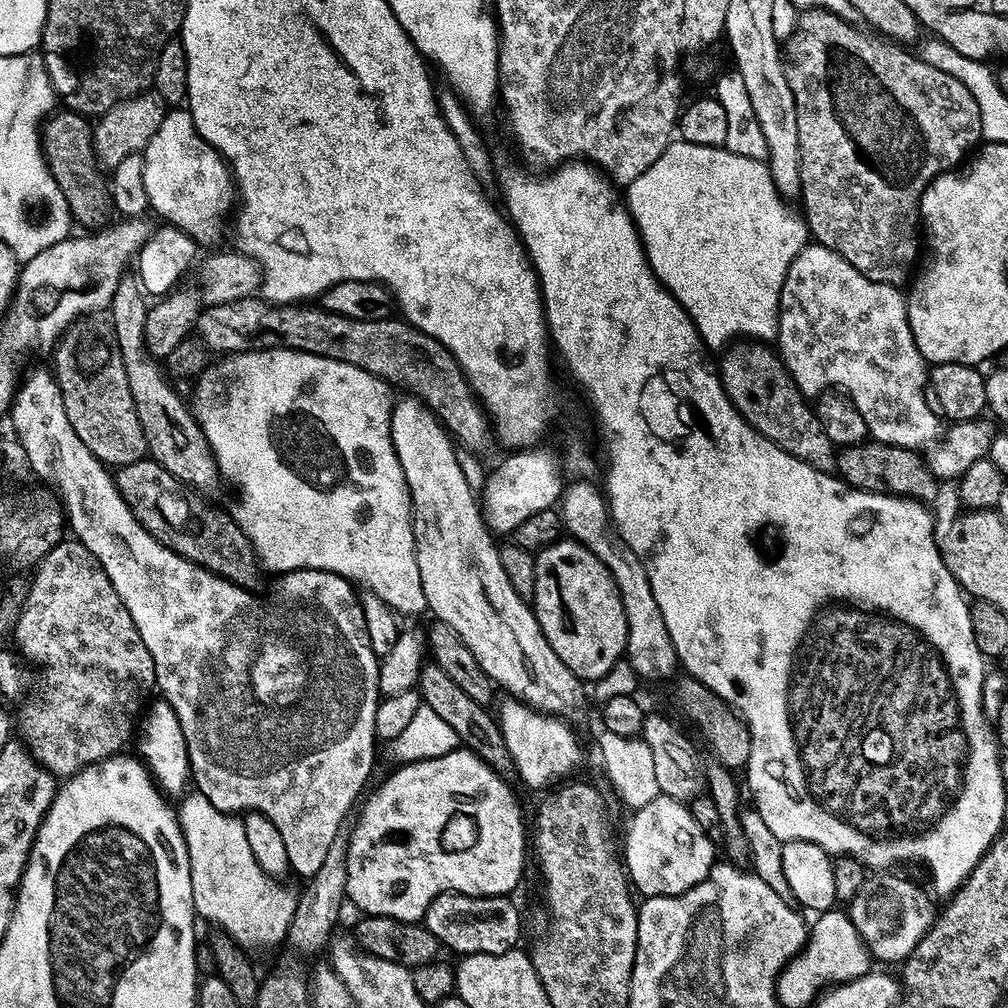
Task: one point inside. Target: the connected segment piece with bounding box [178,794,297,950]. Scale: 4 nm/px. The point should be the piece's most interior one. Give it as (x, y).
(228, 886)

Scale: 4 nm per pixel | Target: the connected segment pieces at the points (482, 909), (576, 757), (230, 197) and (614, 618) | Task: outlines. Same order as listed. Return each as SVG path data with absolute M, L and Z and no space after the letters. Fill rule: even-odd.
M440 893L424 912L423 927L437 936L445 949L453 948L459 954L489 952L502 954L517 947L516 939L520 936L520 912L511 904L508 896L462 896L460 893Z
M508 696L501 702L499 710L496 710L496 719L506 742L506 746L514 760L517 775L532 788L542 788L558 778L568 778L582 760L582 750L577 736L571 729L572 726L561 717L549 716L547 713L537 711L529 707L517 697Z
M176 106L165 111L162 126L154 130L154 138L143 150L145 162L145 186L148 207L161 216L173 228L181 228L187 236L191 236L197 245L212 244L220 236L220 227L224 219L233 211L238 200L236 182L228 161L216 152L200 137L198 130L192 125L192 115L183 107Z
M562 538L549 548L539 549L536 556L536 594L534 597L536 620L546 642L566 662L566 666L580 680L600 680L612 672L619 660L625 659L628 650L628 615L622 606L620 588L612 571L585 544L575 538Z

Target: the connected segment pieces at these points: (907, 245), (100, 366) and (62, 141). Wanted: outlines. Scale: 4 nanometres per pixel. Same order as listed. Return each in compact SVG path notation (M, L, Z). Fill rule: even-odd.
M809 8L799 13L796 28L786 41L788 81L792 87L798 114L800 185L804 210L808 214L806 223L811 239L815 243L823 244L824 247L834 250L842 258L846 258L846 262L850 262L850 266L854 266L854 270L858 270L866 278L883 284L904 286L909 283L917 267L916 255L919 252L921 255L922 252L922 221L920 219L922 194L931 186L935 176L942 172L953 171L957 166L963 165L969 153L981 143L984 134L982 114L978 110L978 102L974 94L970 94L968 87L958 82L958 78L946 74L946 70L938 70L930 66L925 60L921 60L919 55L912 53L911 56L902 49L905 47L889 42L863 27L855 28L856 26L853 21L844 20L838 14L830 14L821 8Z
M89 314L71 324L56 342L50 356L50 368L56 384L60 387L62 406L66 406L66 418L70 418L70 426L74 426L74 434L82 438L86 450L93 452L106 466L133 464L149 455L147 442L143 437L134 398L131 397L116 336L112 332L111 323L107 319L99 320L100 318L99 315Z
M63 110L49 115L41 127L41 148L44 154L44 160L47 162L51 176L55 184L62 190L63 197L66 198L68 209L71 210L73 221L80 227L86 227L87 231L93 232L104 228L108 223L108 214L112 212L111 191L107 181L102 178L99 160L93 150L93 125L91 121L80 113Z

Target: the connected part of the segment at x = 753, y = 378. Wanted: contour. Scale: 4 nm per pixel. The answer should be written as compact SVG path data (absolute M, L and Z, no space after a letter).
M736 342L724 354L720 368L718 364L718 375L730 402L747 424L819 472L835 473L837 445L830 442L813 405L796 389L796 383L786 370L777 349L764 342Z

